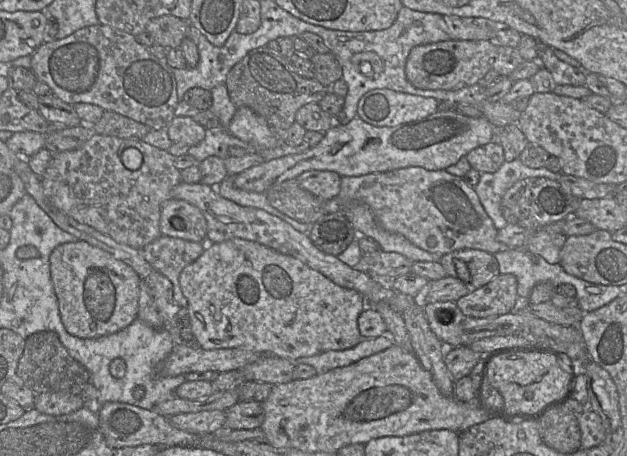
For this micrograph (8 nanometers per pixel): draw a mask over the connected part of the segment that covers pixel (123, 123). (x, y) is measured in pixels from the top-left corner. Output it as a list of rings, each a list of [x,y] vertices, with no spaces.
[[[104,111],[98,122],[92,125],[95,133],[124,139],[143,139],[151,128],[143,123],[113,111]]]

